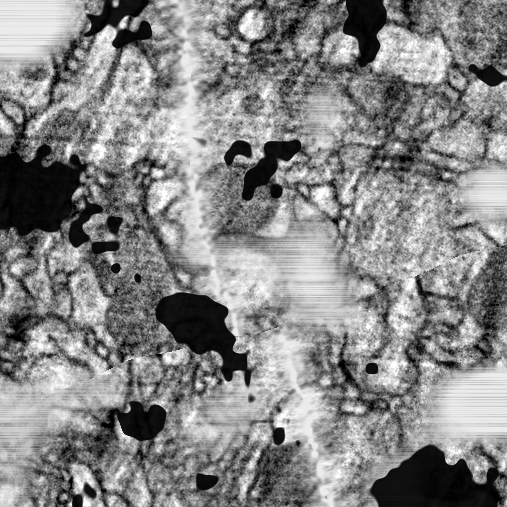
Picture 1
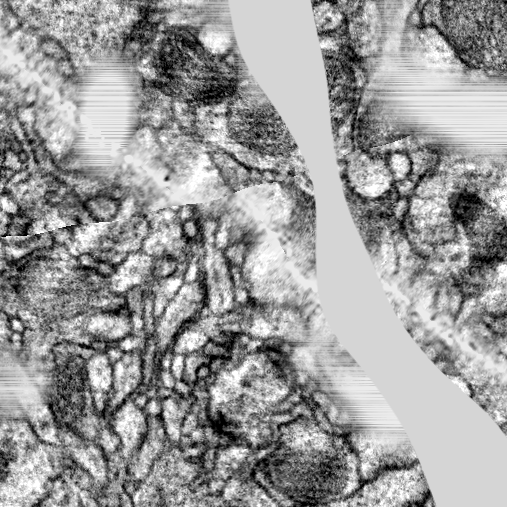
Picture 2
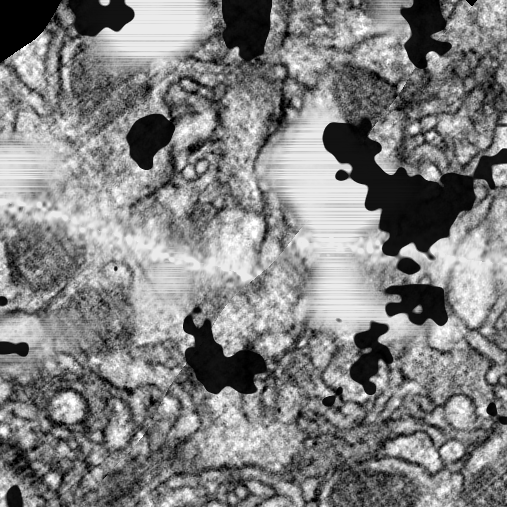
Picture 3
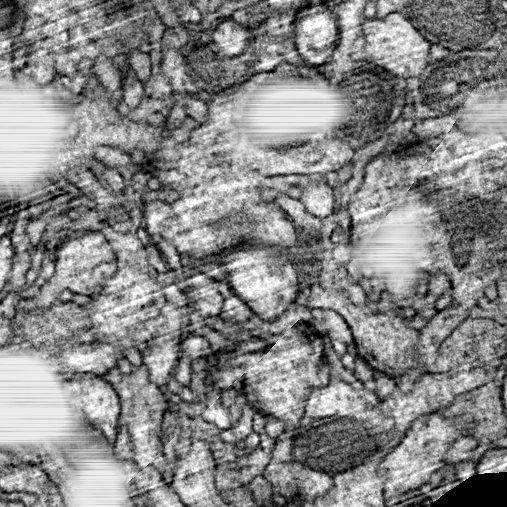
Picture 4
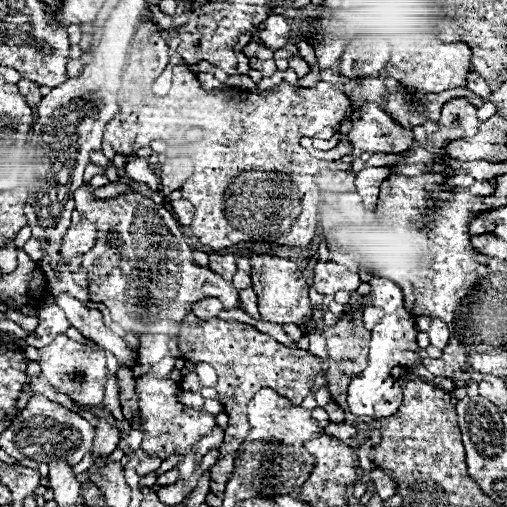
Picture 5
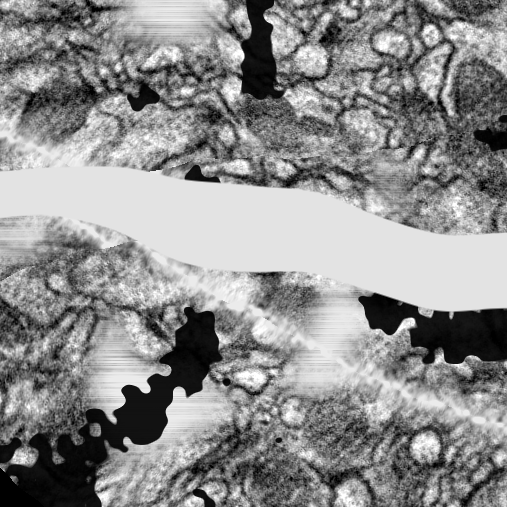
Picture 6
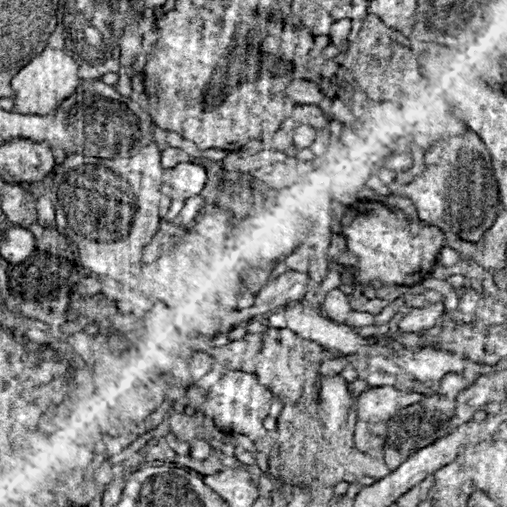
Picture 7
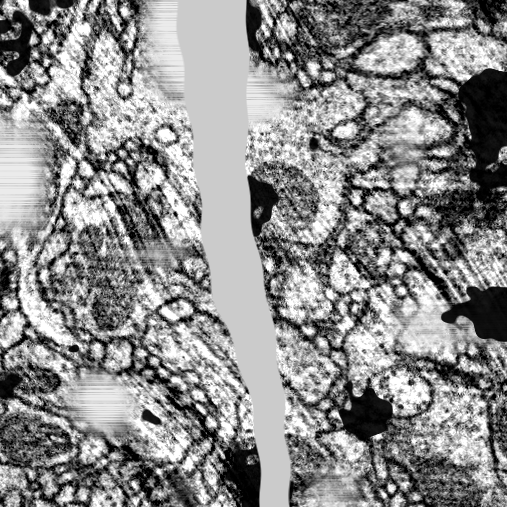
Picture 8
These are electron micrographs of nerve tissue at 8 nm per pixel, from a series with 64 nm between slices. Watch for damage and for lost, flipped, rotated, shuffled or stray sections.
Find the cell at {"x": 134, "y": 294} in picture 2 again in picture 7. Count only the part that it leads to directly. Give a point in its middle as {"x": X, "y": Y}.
{"x": 332, "y": 367}

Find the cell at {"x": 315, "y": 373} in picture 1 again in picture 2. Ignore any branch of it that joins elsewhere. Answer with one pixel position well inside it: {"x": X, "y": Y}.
{"x": 241, "y": 395}

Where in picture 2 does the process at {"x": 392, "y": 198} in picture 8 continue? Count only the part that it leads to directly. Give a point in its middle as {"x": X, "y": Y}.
{"x": 368, "y": 175}

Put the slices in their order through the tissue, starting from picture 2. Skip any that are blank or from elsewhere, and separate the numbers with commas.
2, 7, 4, 3, 6, 1, 5, 8

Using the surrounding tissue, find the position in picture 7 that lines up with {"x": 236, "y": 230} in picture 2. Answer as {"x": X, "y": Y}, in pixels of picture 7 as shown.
{"x": 235, "y": 288}

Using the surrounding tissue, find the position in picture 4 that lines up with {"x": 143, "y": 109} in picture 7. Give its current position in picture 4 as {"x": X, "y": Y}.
{"x": 382, "y": 147}

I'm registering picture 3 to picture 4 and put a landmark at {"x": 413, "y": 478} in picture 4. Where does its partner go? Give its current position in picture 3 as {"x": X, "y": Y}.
{"x": 353, "y": 17}

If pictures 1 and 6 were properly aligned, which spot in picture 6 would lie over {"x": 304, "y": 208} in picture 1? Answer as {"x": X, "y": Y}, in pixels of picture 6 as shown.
{"x": 256, "y": 361}

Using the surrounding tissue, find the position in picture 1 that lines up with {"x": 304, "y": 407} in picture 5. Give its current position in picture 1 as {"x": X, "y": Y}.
{"x": 316, "y": 387}

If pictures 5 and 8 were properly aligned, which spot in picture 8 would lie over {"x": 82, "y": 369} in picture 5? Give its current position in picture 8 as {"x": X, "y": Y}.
{"x": 51, "y": 372}

